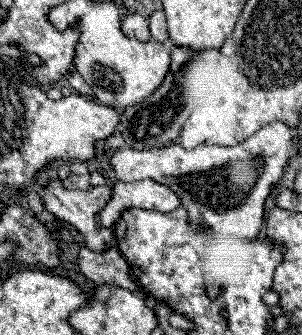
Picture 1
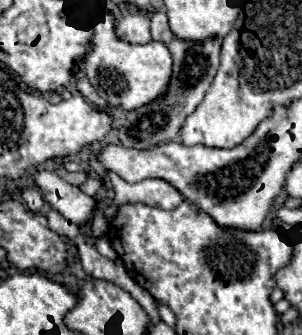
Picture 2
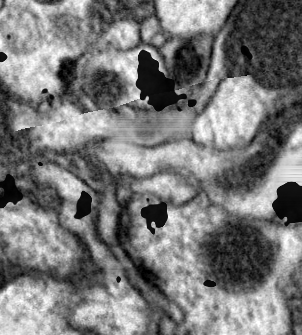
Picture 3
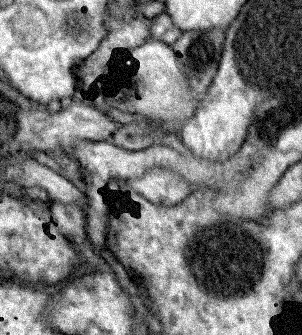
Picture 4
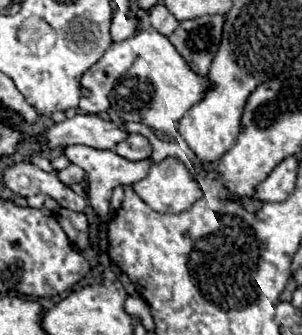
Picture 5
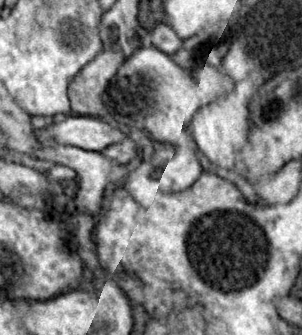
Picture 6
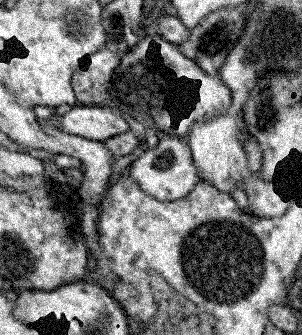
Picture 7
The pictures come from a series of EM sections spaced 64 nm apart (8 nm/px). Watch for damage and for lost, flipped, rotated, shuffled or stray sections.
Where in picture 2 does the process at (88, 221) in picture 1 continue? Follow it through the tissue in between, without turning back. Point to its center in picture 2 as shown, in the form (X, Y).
(71, 201)

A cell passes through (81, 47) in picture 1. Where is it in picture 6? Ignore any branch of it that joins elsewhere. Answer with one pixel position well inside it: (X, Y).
(151, 94)

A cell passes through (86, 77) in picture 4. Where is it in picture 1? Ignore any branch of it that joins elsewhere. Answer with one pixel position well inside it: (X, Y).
(134, 26)

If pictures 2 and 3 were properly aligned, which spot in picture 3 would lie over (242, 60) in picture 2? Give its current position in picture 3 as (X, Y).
(232, 63)

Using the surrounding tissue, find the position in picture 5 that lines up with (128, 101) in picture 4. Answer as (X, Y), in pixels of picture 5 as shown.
(133, 110)

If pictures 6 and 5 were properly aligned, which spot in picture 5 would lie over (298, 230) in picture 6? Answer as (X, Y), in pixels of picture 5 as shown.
(289, 231)

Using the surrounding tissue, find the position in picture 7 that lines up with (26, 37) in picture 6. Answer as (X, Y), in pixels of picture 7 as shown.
(30, 27)

